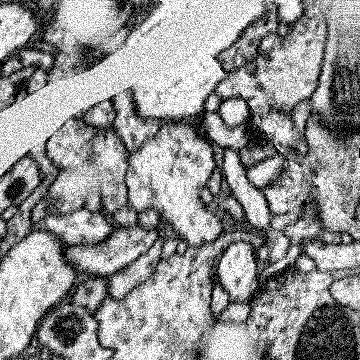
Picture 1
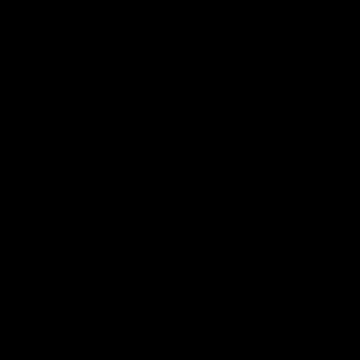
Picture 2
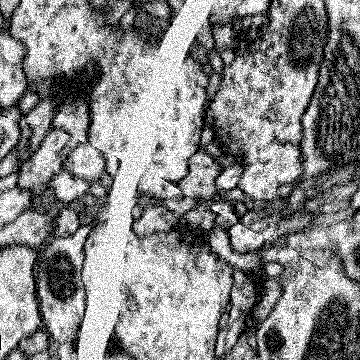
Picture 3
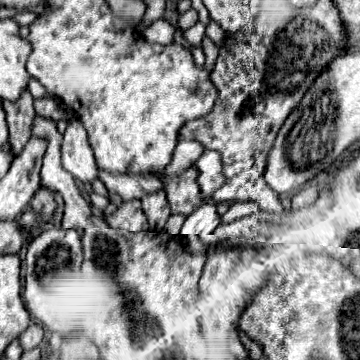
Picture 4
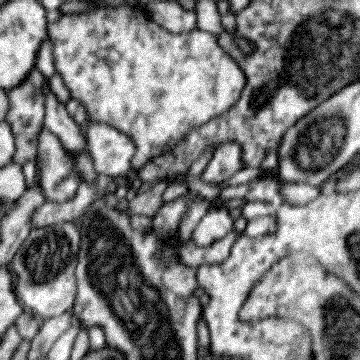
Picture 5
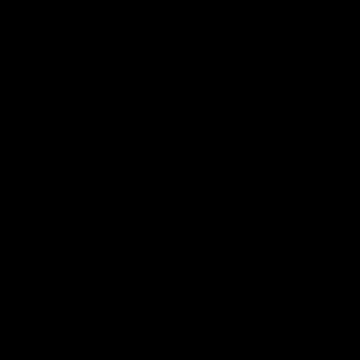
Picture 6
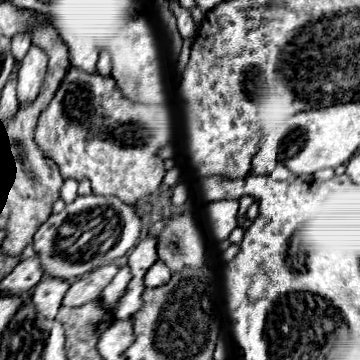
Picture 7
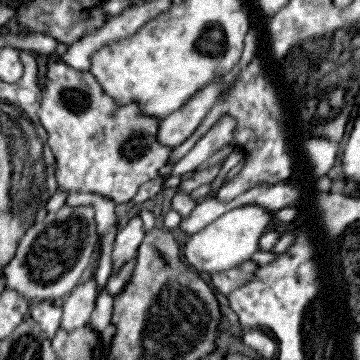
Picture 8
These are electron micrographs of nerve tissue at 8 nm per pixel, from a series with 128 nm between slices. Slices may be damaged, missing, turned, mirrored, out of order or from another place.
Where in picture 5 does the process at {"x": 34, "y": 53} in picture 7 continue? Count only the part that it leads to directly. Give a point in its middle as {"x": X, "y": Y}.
{"x": 0, "y": 145}

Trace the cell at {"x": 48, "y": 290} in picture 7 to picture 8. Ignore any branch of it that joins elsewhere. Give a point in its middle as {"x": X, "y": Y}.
{"x": 43, "y": 313}

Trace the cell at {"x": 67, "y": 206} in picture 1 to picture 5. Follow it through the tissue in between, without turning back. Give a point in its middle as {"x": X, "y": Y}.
{"x": 112, "y": 153}

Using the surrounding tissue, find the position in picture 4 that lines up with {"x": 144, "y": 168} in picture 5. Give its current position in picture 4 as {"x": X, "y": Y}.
{"x": 121, "y": 172}

